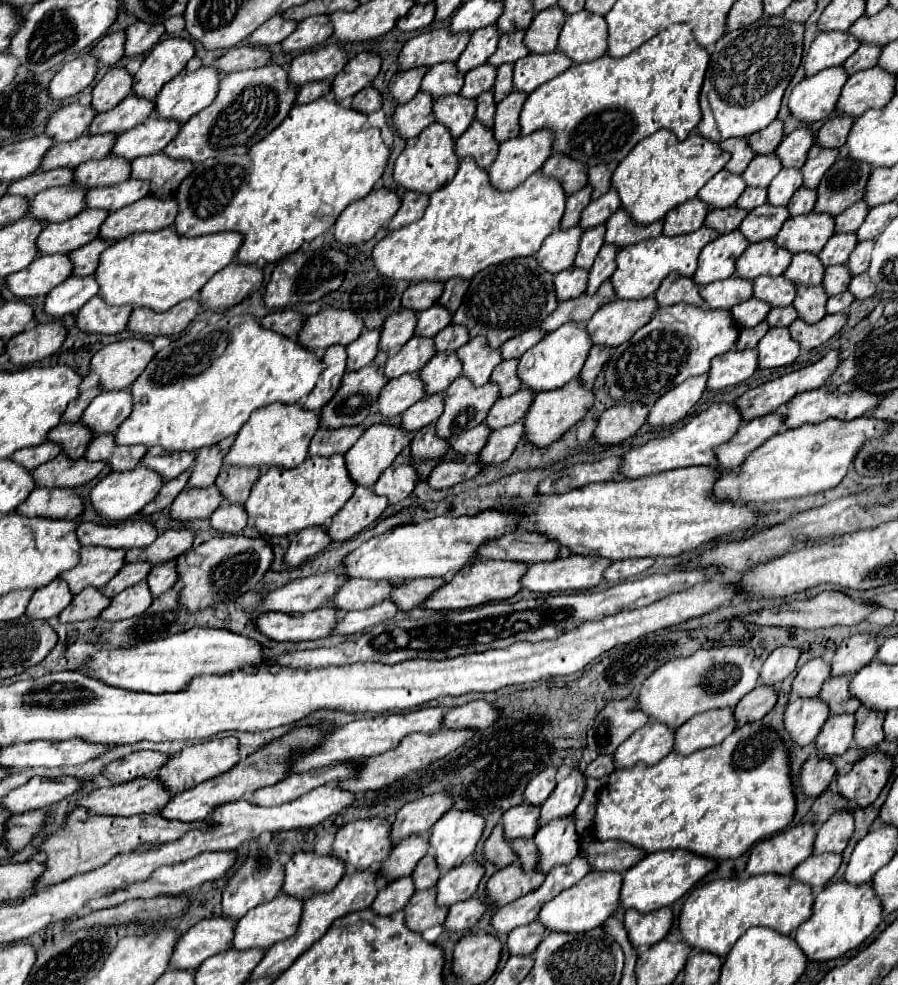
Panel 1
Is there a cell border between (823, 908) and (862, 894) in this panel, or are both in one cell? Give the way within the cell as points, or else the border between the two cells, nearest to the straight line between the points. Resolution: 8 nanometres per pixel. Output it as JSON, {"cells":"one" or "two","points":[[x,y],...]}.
{"cells":"one","points":[[841,894]]}

